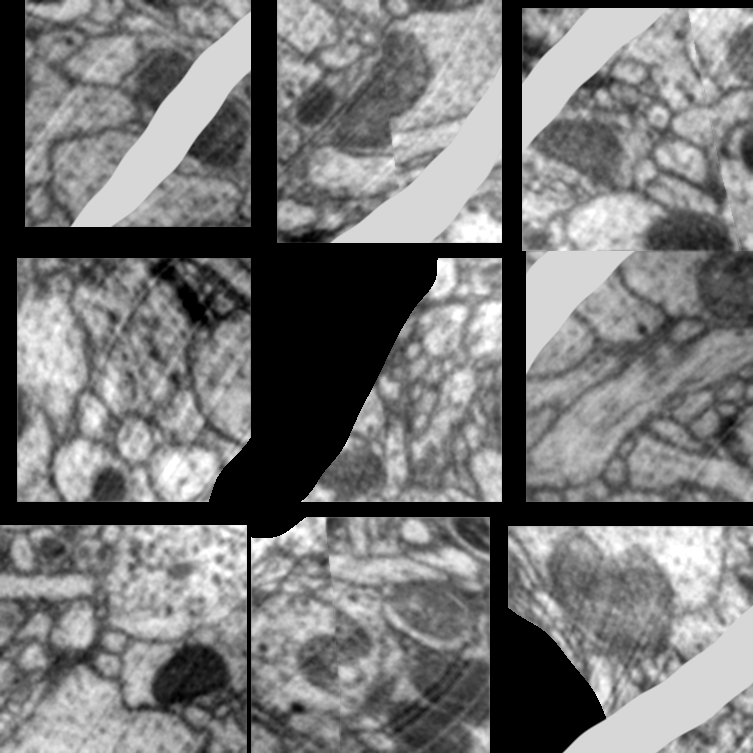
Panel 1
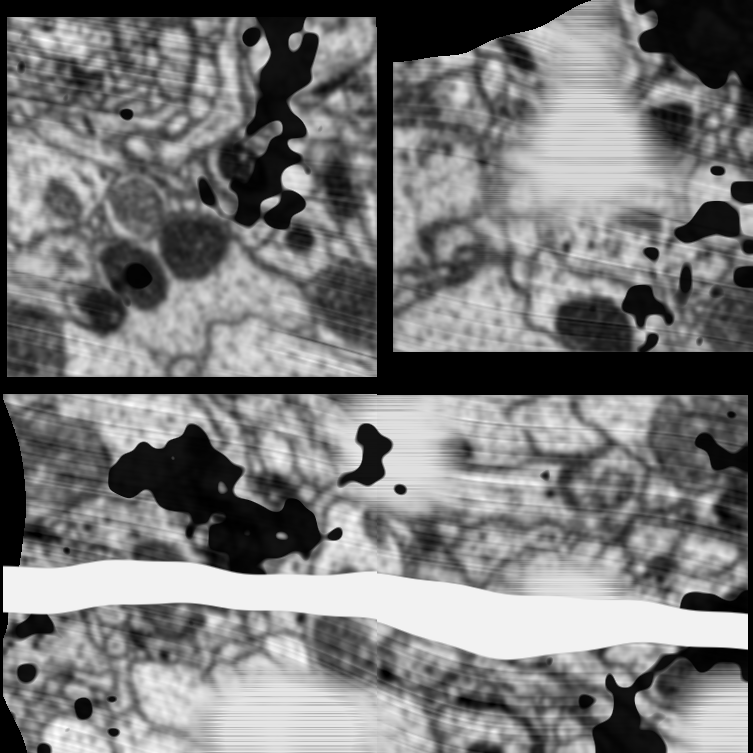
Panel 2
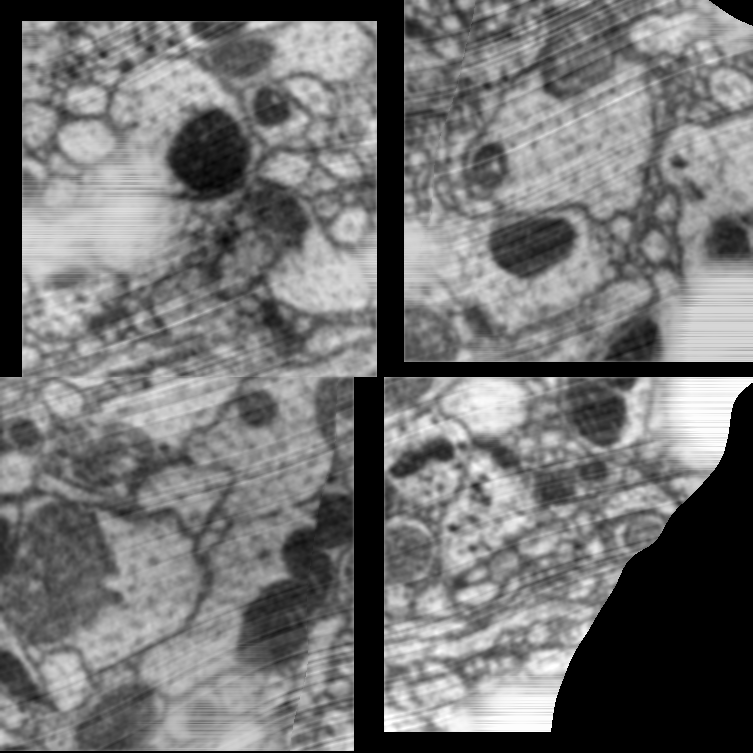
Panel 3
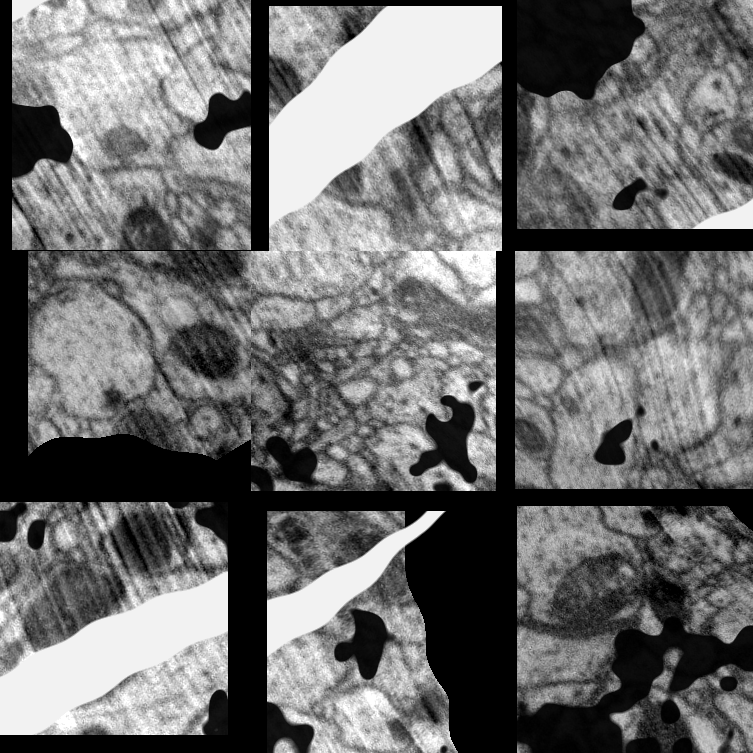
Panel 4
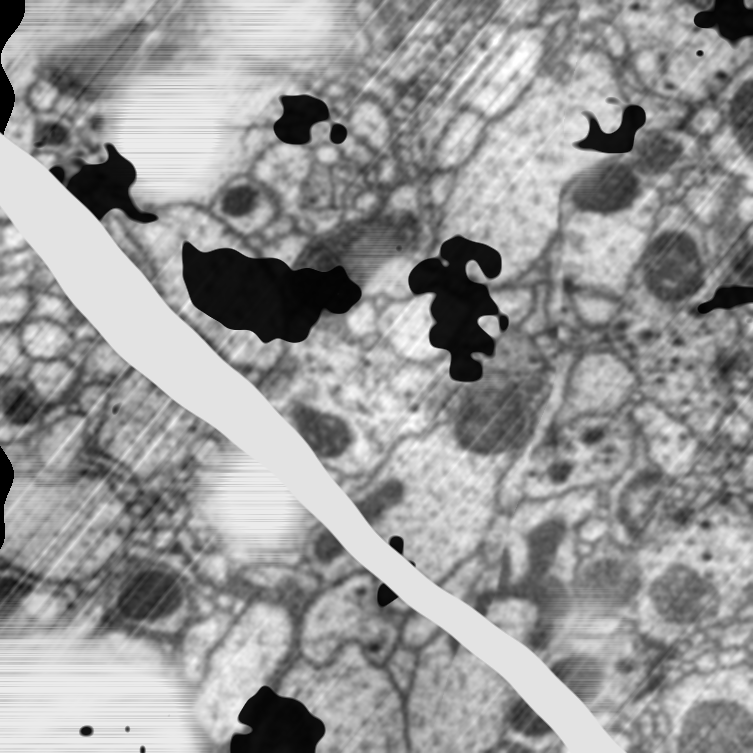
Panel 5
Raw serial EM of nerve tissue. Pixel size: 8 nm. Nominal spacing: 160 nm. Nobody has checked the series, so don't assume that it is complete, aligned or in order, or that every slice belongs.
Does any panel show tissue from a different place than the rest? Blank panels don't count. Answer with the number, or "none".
none

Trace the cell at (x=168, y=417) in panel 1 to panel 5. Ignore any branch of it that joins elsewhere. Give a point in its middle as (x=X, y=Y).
(x=60, y=443)

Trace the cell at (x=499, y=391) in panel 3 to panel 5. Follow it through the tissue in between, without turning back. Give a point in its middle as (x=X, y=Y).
(x=600, y=382)

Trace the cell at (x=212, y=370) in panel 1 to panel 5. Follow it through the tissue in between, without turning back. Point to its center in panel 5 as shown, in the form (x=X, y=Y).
(x=64, y=532)

